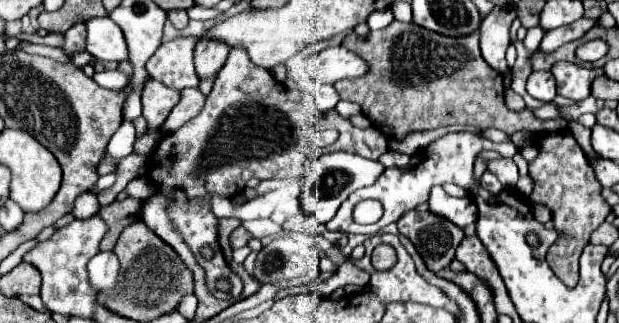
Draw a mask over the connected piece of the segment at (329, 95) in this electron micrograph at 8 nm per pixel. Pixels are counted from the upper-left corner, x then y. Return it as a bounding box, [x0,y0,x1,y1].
[316,85,340,111]

